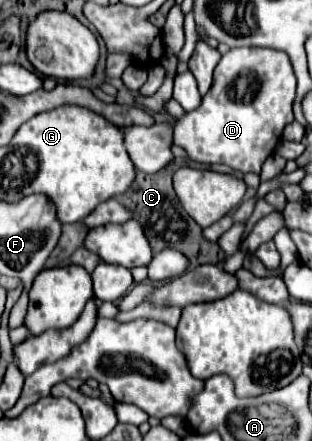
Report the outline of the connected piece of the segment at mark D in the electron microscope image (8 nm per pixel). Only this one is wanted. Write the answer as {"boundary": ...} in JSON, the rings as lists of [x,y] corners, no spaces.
{"boundary":[[[232,48],[228,54],[224,54],[214,70],[214,84],[212,88],[208,90],[208,94],[202,98],[202,104],[188,112],[184,118],[178,120],[178,126],[174,128],[174,144],[182,146],[186,152],[188,152],[188,158],[194,160],[194,162],[202,162],[202,164],[226,164],[234,170],[240,170],[244,174],[252,172],[252,174],[260,174],[260,168],[264,164],[264,160],[274,152],[274,146],[278,144],[280,136],[282,136],[282,130],[286,124],[290,124],[294,120],[294,112],[292,112],[292,106],[294,106],[294,98],[296,98],[296,74],[294,74],[294,68],[292,68],[292,62],[288,58],[286,52],[282,50],[272,50],[272,48]]]}

